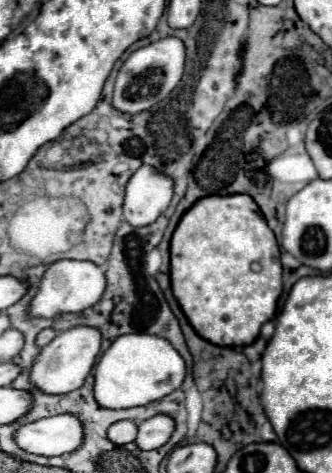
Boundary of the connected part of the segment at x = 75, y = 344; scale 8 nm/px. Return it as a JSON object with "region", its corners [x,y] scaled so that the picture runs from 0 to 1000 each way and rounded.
{"region":[[[229,687],[229,691],[169,708],[163,721],[151,721],[139,734],[127,734],[114,763],[90,780],[96,810],[114,822],[127,822],[133,831],[157,831],[157,835],[211,831],[211,827],[247,818],[259,793],[271,789],[271,780],[301,746],[301,725],[307,725],[307,708],[295,704],[295,696],[271,696],[259,687]]]}

